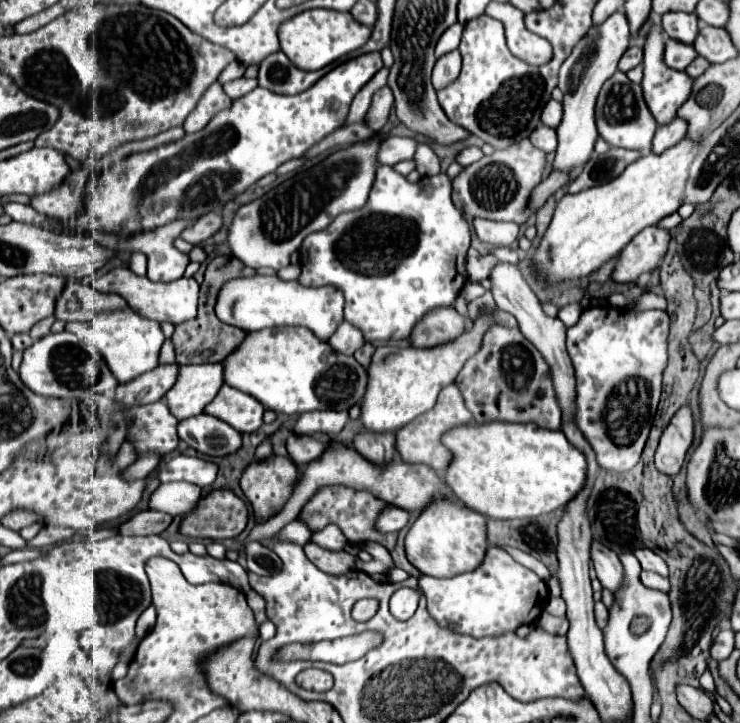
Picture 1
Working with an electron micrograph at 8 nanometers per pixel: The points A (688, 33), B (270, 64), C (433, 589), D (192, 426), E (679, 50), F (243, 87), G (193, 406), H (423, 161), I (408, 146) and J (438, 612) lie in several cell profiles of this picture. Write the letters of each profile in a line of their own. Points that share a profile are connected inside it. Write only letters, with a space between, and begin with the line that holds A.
A
B
C J
D
E
F
G
H
I

